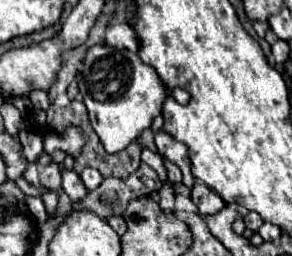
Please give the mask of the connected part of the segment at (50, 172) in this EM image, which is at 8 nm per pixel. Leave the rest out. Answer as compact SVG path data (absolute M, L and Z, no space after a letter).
M43 164L39 168L41 184L53 192L59 192L61 188L61 168L57 164Z

